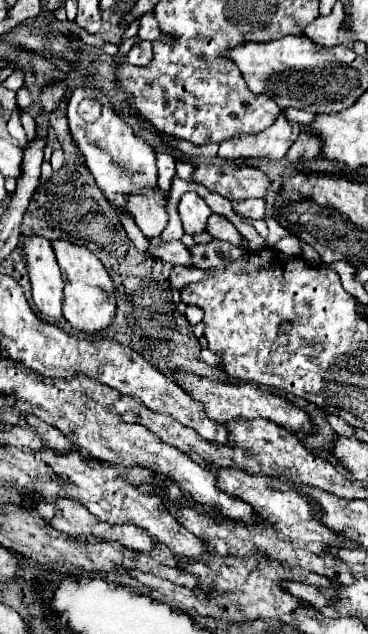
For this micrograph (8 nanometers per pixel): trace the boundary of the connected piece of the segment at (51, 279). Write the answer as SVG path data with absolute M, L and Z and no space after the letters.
M24 237L22 241L32 283L32 297L38 311L54 321L64 321L64 281L56 255L52 253L52 243L44 237Z

